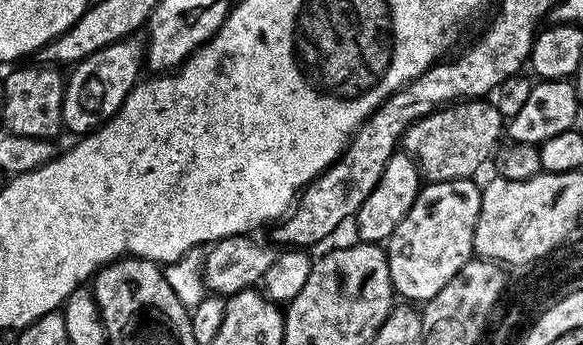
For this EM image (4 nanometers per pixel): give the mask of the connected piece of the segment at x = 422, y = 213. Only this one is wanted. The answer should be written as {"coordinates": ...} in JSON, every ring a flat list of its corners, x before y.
{"coordinates":[[460,178,454,182,429,182,422,185,415,204,411,204,411,212,399,220,399,228,395,228,387,243,387,253,393,288,400,297,401,294,405,297,402,299,413,304,429,302,435,292,439,292,439,288,443,288,443,284,447,284,447,280,451,280,451,276,455,276,455,272,459,272,459,268,463,268,463,264,474,257,473,237,475,224,479,220,482,191,482,187,475,183,473,178]]}

